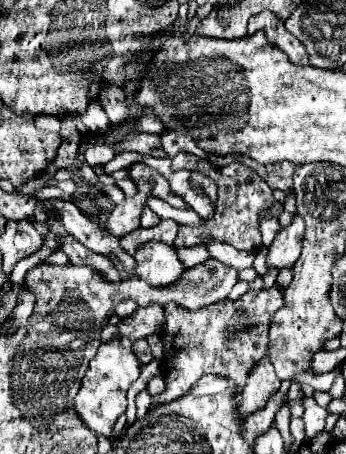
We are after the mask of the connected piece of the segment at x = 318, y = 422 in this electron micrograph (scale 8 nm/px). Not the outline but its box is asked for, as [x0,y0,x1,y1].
[304,397,330,437]

